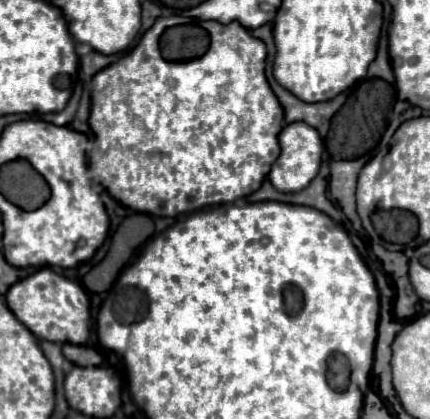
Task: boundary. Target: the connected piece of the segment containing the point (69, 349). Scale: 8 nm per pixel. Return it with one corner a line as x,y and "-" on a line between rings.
62,344
64,356
76,364
76,366
102,366
104,358
100,352
88,346
74,346
74,344

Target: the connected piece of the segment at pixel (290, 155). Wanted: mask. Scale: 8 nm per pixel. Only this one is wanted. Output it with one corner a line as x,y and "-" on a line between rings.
294,122
294,124
284,126
284,130
278,136
278,140
280,140
282,152
280,152
278,160
274,162
268,178
270,178
272,186
278,192
300,192
300,190
304,190
312,182
312,178
320,170
322,138
318,136
318,132
312,126
308,126
304,122

